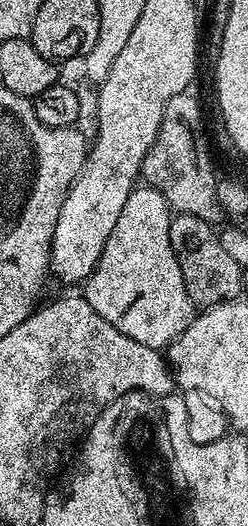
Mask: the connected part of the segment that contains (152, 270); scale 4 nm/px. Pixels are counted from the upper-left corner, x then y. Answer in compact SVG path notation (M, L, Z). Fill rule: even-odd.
M136 186L121 208L121 217L117 217L117 225L113 225L113 233L109 233L109 241L105 241L105 249L93 273L85 281L89 305L93 305L109 325L121 329L125 337L133 337L133 341L141 341L141 345L149 345L155 351L167 349L181 337L197 314L169 241L172 218L170 205L157 189Z

